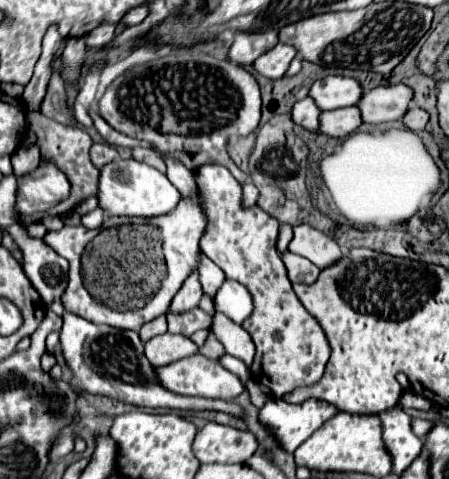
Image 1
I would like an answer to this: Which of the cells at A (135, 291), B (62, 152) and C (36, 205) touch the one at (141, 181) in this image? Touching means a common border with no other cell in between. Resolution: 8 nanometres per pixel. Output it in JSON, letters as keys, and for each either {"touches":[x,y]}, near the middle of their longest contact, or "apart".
{"A":{"touches":[166,213]},"B":{"touches":[97,182]},"C":"apart"}

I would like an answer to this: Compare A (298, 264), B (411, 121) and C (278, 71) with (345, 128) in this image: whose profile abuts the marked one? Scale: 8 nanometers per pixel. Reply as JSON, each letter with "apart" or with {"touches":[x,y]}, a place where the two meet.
{"A":"apart","B":"apart","C":"apart"}

